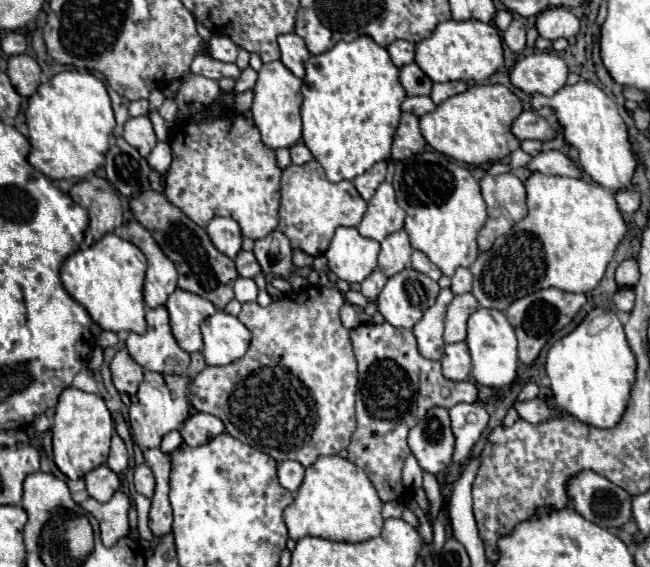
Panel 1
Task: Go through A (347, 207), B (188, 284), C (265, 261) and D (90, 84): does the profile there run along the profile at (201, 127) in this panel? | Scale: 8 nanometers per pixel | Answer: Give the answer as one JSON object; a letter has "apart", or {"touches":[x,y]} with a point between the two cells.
{"A":{"touches":[280,198]},"B":{"touches":[182,212]},"C":{"touches":[265,235]},"D":"apart"}

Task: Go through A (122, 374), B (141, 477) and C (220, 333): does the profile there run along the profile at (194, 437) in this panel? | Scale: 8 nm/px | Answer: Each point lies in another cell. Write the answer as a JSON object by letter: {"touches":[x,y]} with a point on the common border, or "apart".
{"A":"apart","B":"apart","C":"apart"}

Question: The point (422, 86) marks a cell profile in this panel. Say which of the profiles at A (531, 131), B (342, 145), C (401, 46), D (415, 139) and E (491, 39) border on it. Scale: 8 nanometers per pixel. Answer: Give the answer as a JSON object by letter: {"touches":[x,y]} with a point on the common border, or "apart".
{"A":"apart","B":{"touches":[400,83]},"C":{"touches":[405,64]},"D":"apart","E":{"touches":[423,72]}}

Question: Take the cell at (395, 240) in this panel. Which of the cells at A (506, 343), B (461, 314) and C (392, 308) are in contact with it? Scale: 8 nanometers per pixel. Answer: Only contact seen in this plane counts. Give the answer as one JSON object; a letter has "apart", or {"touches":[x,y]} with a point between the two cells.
{"A":"apart","B":"apart","C":{"touches":[399,271]}}

